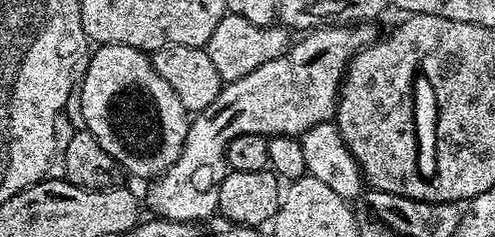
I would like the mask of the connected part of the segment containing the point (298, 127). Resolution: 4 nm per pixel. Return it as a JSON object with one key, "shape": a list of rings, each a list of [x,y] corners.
{"shape":[[[356,22],[353,24],[329,24],[323,28],[313,28],[300,41],[293,43],[287,52],[283,52],[278,58],[274,58],[274,62],[266,62],[266,66],[258,66],[258,70],[250,70],[250,74],[246,74],[237,80],[229,80],[221,87],[218,98],[214,98],[214,102],[210,102],[210,106],[206,106],[202,111],[195,113],[194,119],[188,125],[188,133],[186,134],[186,142],[182,146],[182,154],[178,154],[178,158],[174,162],[174,166],[170,166],[162,175],[157,176],[155,180],[147,185],[148,200],[146,196],[146,204],[153,208],[157,217],[166,220],[205,220],[207,216],[213,215],[218,209],[218,194],[216,189],[228,175],[230,169],[228,167],[228,143],[235,137],[242,134],[262,134],[263,136],[303,136],[306,130],[310,130],[319,124],[327,124],[335,117],[336,102],[340,98],[340,81],[344,79],[344,71],[348,69],[348,64],[369,44],[378,39],[377,25],[372,22]]]}

